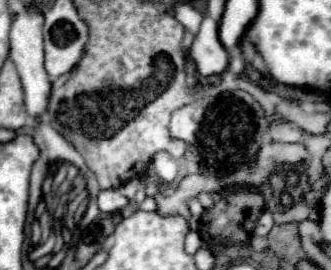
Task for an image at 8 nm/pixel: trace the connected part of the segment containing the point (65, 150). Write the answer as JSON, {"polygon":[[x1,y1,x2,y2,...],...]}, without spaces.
{"polygon":[[46,117,38,119,34,133,32,133,32,141,38,145,40,157,36,159,36,163,32,167,32,179,30,179,32,191,30,193,42,193,42,183,46,179,46,173,58,163,70,163,70,165,78,167,78,171,86,179,86,191,88,191,90,199,94,199,100,193,98,181,92,175,92,171,86,167,80,153,46,121]]}

